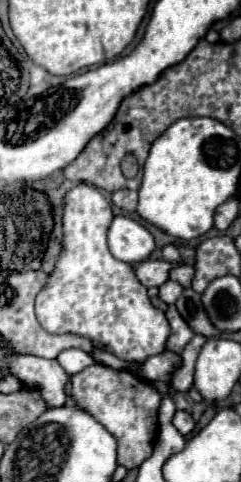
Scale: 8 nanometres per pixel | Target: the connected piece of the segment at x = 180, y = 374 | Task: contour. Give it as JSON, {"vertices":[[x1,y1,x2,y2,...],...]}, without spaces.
{"vertices":[[195,335,195,337,187,343,187,347,181,351,181,355,179,355,179,365,175,367,175,377,171,379,171,385,173,385,173,381,175,381,175,385,173,385,173,389,175,389,175,391,187,393,187,391,191,389,191,387,187,387,187,385,185,385,185,381,187,381,187,377,191,377,191,379,193,379,195,359,197,359,199,349,201,349,201,345,203,345,205,341,207,341,205,337]]}

